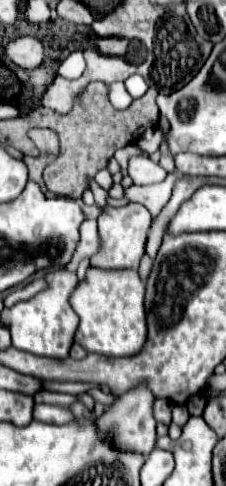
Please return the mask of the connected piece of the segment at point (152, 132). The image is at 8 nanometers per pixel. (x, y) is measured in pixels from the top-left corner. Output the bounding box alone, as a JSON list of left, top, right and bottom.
[137,127,167,154]

